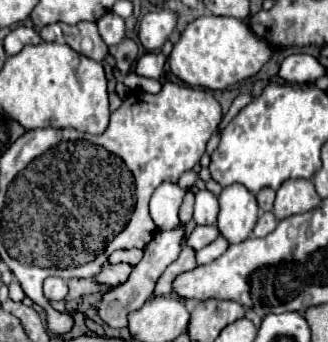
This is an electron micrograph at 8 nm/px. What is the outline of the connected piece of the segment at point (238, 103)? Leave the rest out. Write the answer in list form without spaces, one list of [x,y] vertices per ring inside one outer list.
[[[249,92],[239,94],[239,96],[233,100],[231,108],[229,108],[228,112],[223,116],[218,126],[218,130],[222,131],[223,128],[225,128],[225,126],[239,113],[239,111],[249,104],[249,102],[251,102],[251,94],[249,94]]]

